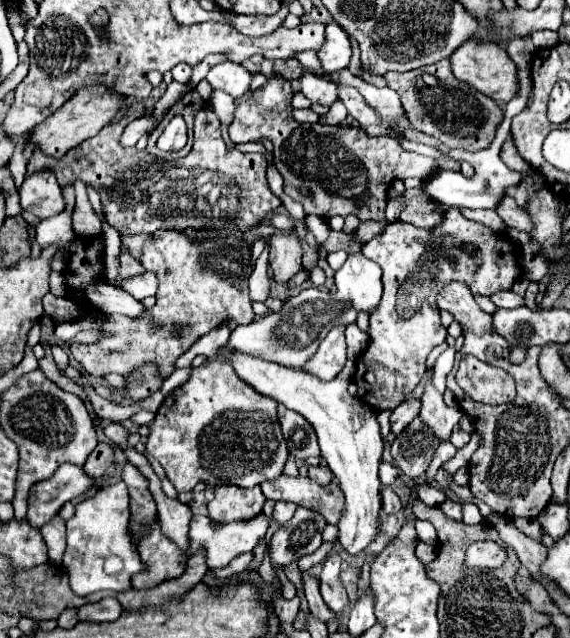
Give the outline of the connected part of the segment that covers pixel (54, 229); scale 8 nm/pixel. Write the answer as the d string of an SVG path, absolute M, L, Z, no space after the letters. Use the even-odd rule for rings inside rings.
M67 185L62 189L66 207L60 215L52 219L44 219L36 226L36 241L40 247L52 245L54 241L62 249L64 243L68 243L74 237L72 231L72 212L75 206L75 191L73 185Z

